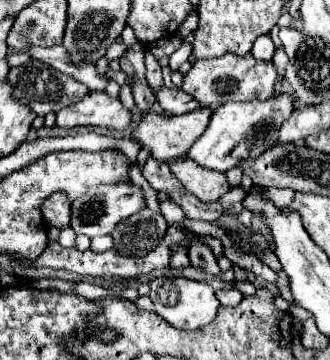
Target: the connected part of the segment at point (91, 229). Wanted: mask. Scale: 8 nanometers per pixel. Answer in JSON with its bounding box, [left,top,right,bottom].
[70,183,146,239]

